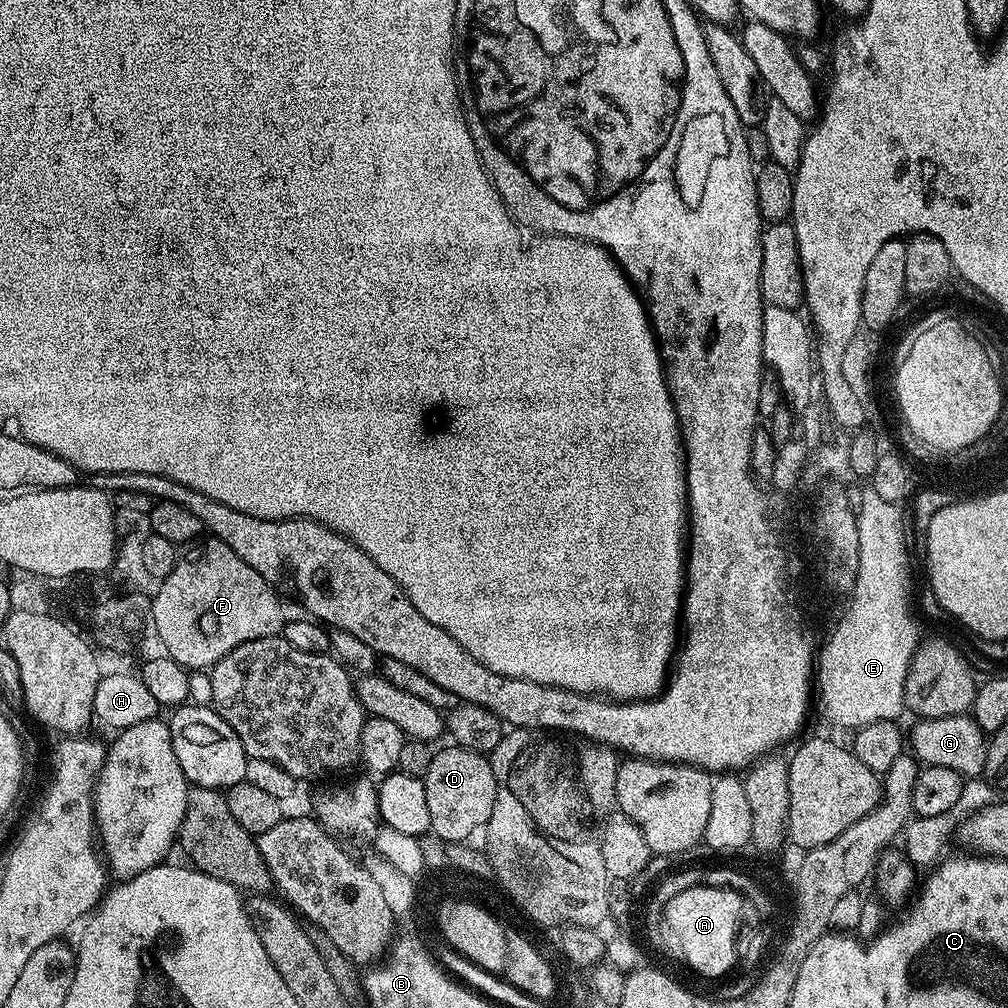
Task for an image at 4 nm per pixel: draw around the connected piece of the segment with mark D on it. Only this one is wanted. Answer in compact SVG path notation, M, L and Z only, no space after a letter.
M459 746L444 748L433 755L422 777L426 790L426 806L430 809L430 832L450 843L471 841L476 831L483 829L492 816L496 801L496 779L492 761L483 752Z

